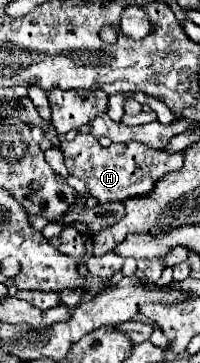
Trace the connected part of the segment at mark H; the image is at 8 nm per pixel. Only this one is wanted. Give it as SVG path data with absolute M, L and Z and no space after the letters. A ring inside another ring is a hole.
M77 134L75 140L63 140L61 150L65 154L65 166L71 176L81 178L87 184L89 194L99 202L121 202L129 196L139 196L139 194L149 194L155 182L181 168L183 166L183 154L167 154L163 150L149 148L139 142L129 142L129 144L111 144L109 148L101 148L101 144L91 136L91 134Z

